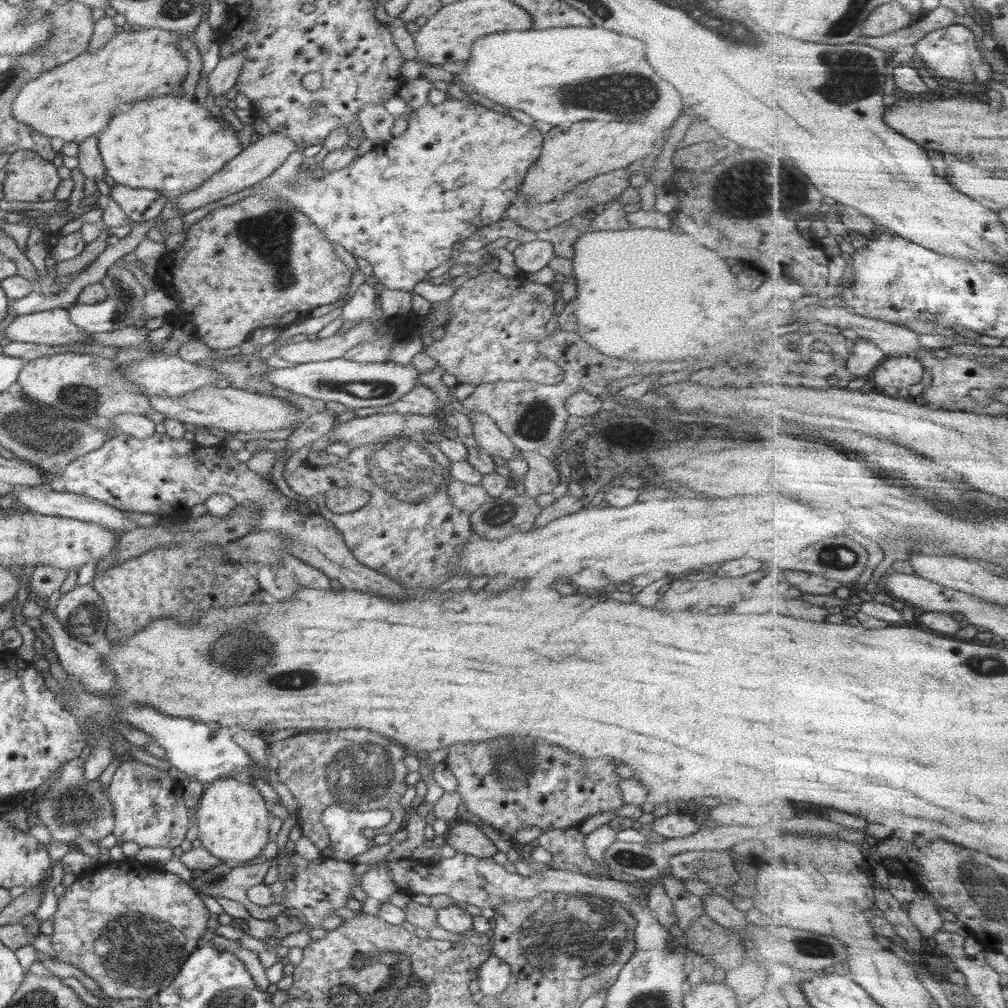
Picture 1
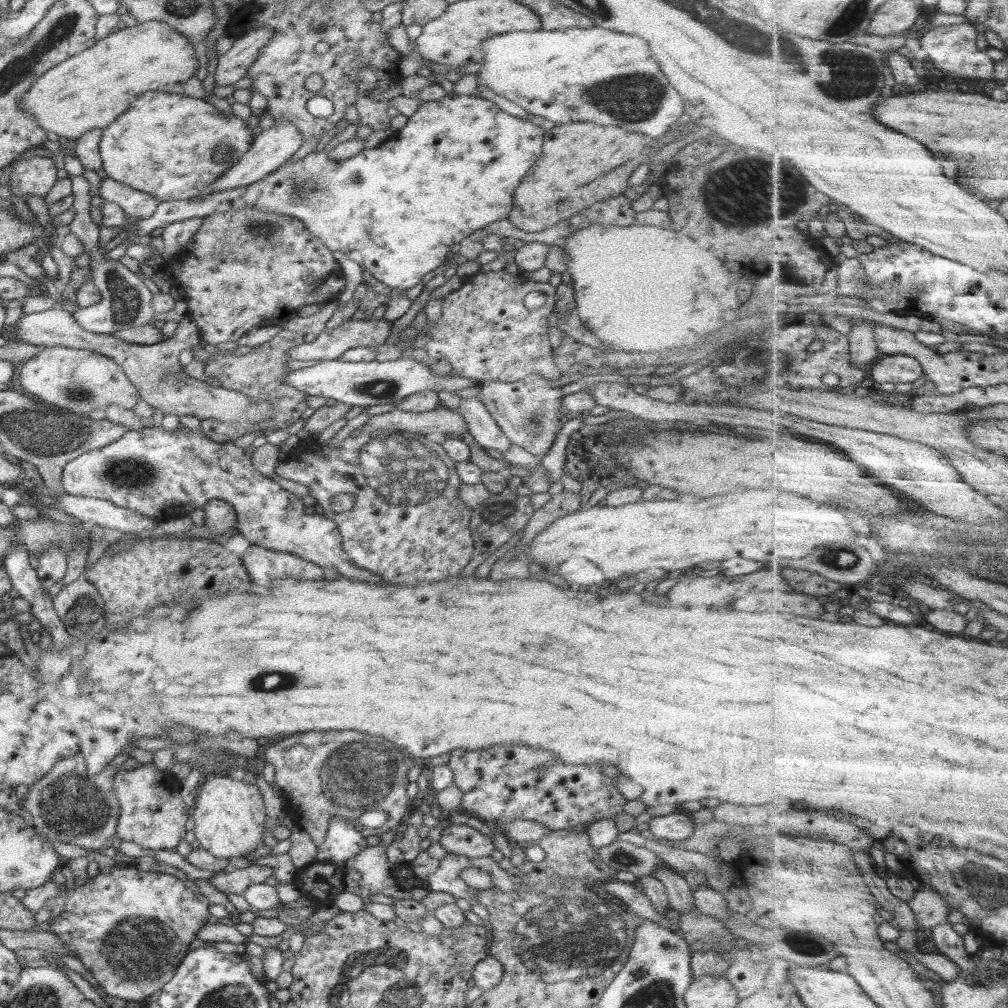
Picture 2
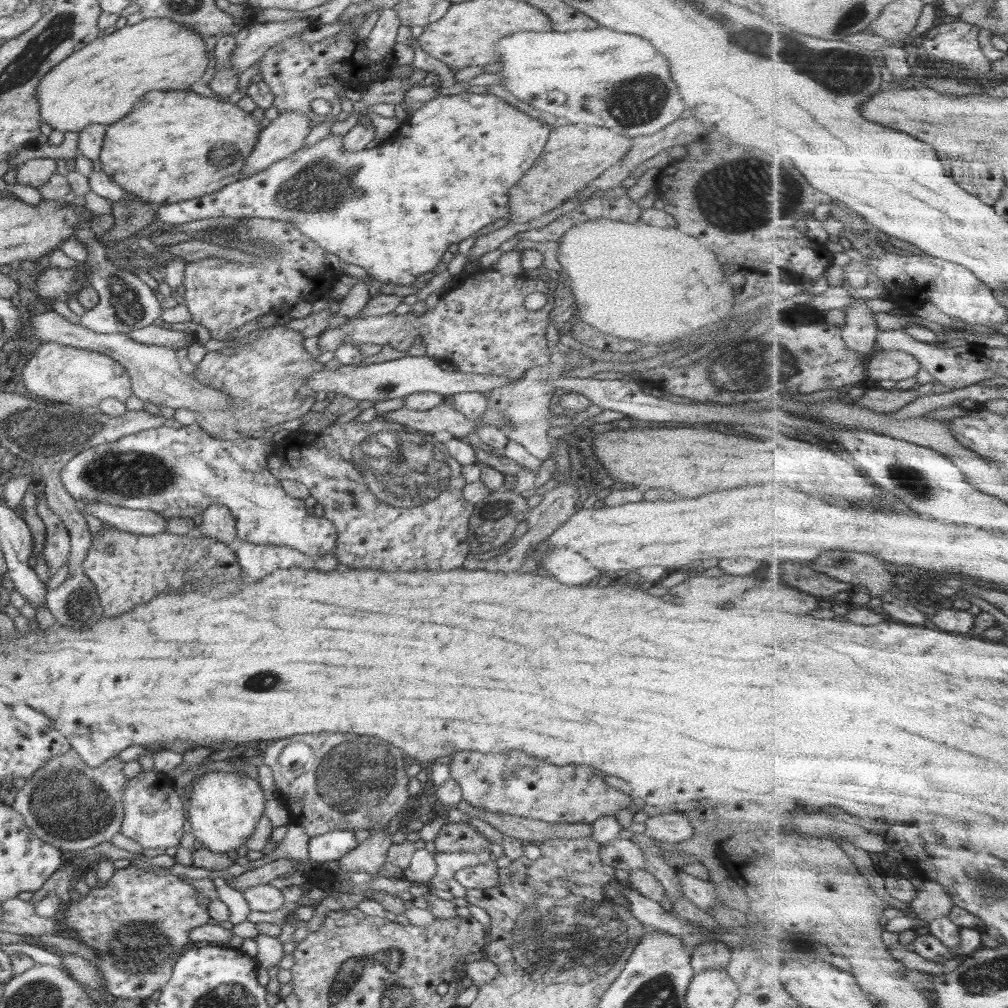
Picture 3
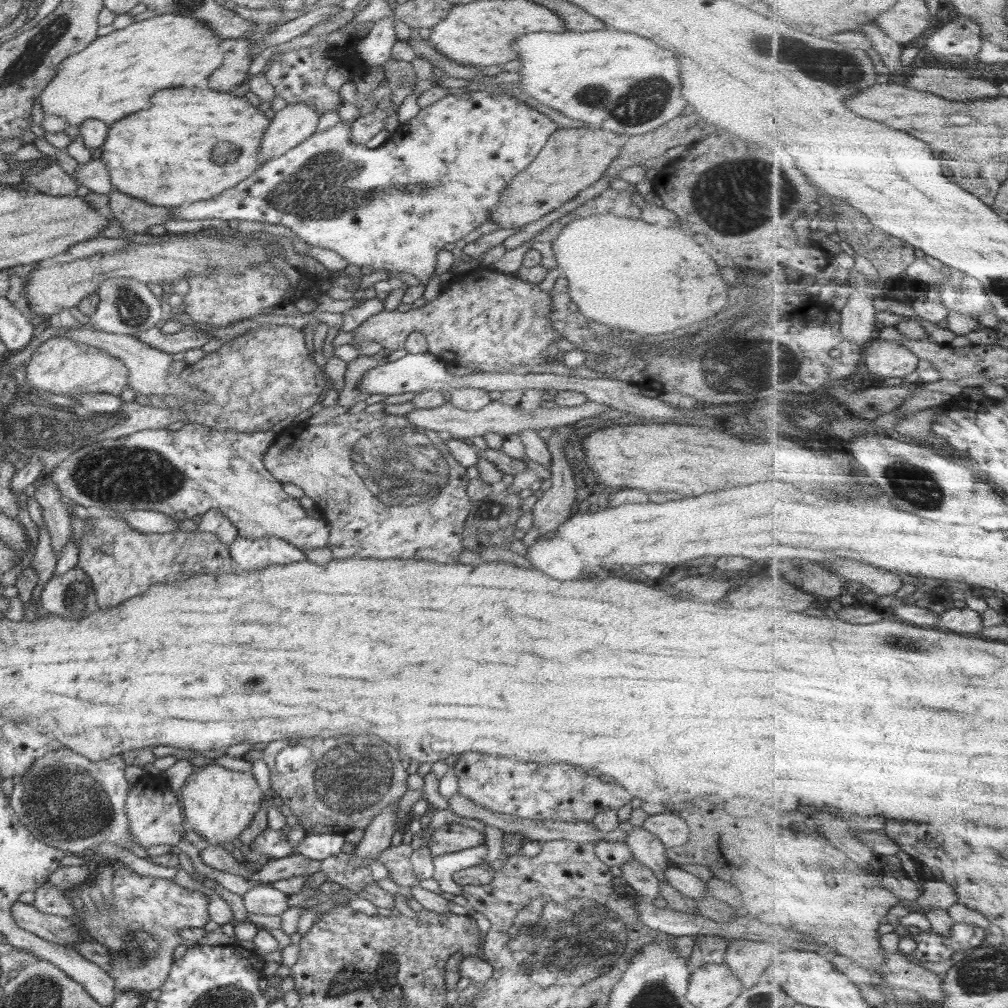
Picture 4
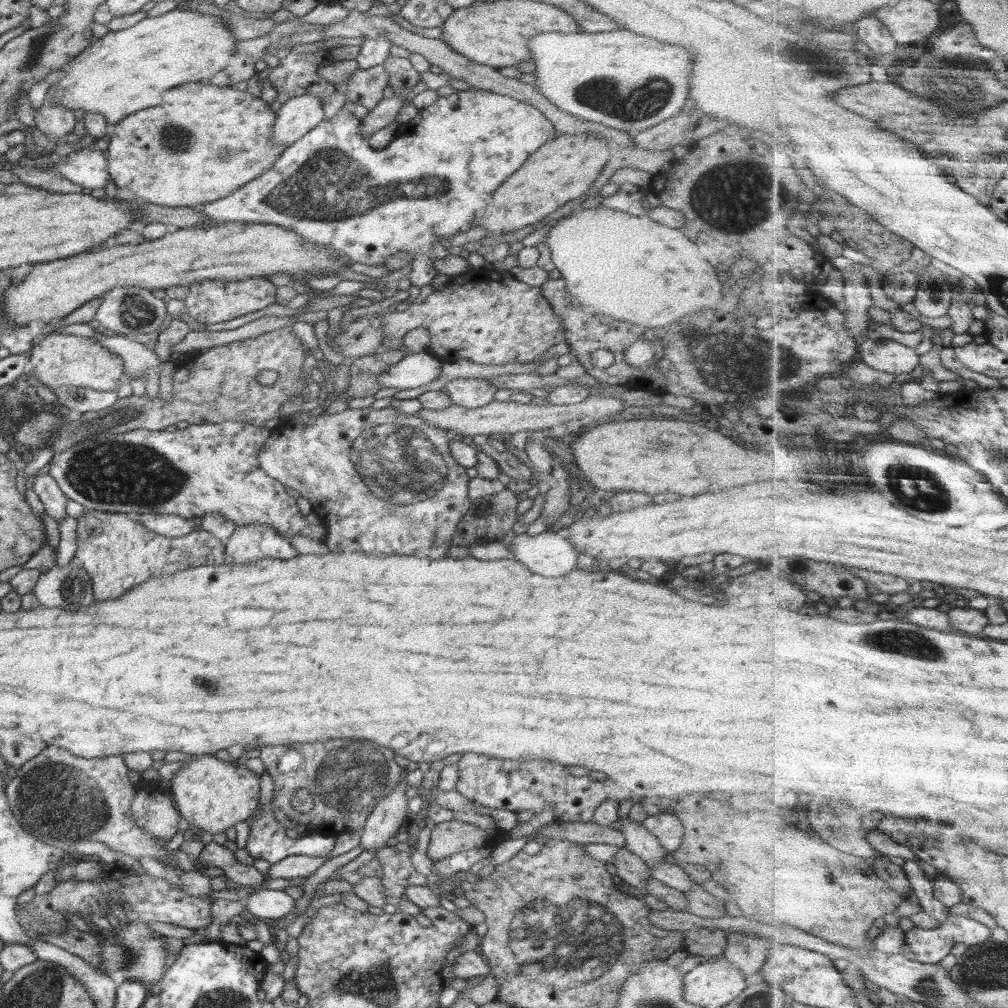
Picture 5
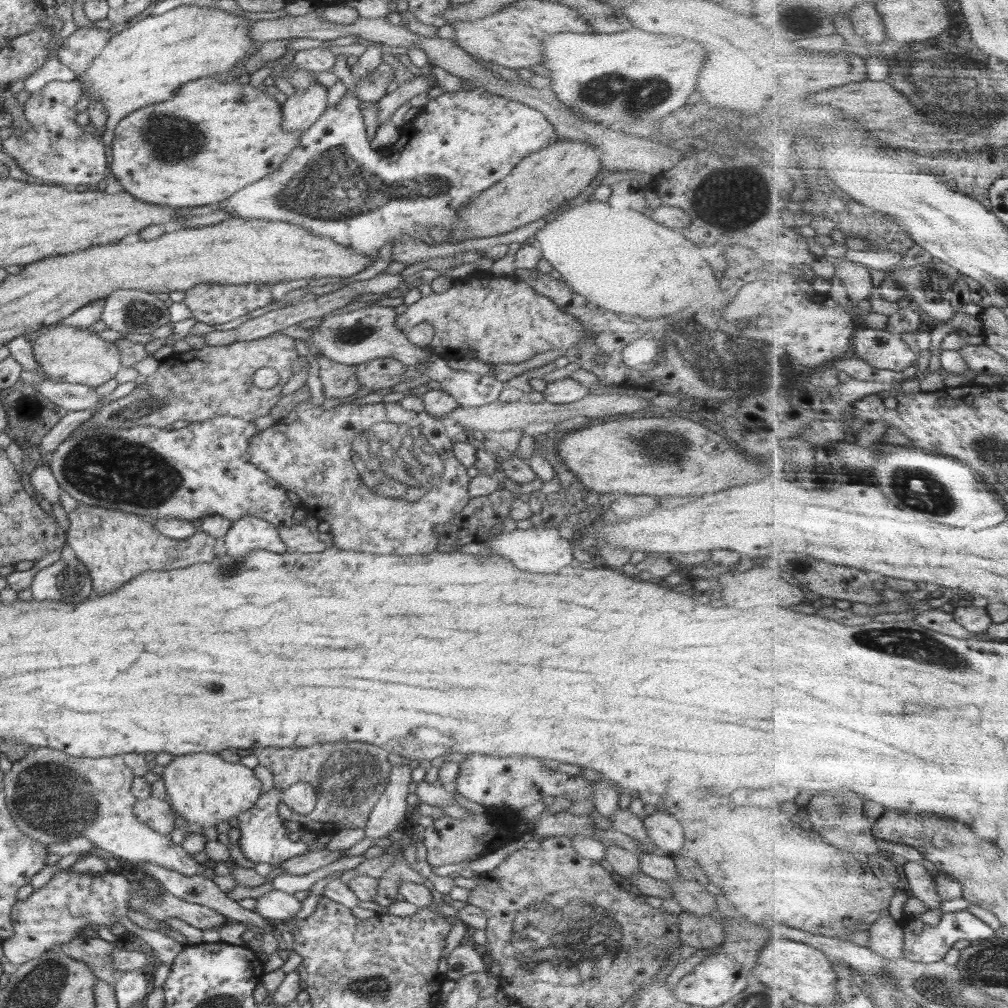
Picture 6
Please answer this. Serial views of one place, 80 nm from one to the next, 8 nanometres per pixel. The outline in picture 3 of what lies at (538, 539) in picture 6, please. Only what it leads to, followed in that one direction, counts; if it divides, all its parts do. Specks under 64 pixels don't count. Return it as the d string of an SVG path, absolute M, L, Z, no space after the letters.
M566 548L544 552L540 562L544 570L554 574L554 578L564 584L586 584L600 576L600 572L586 558Z

